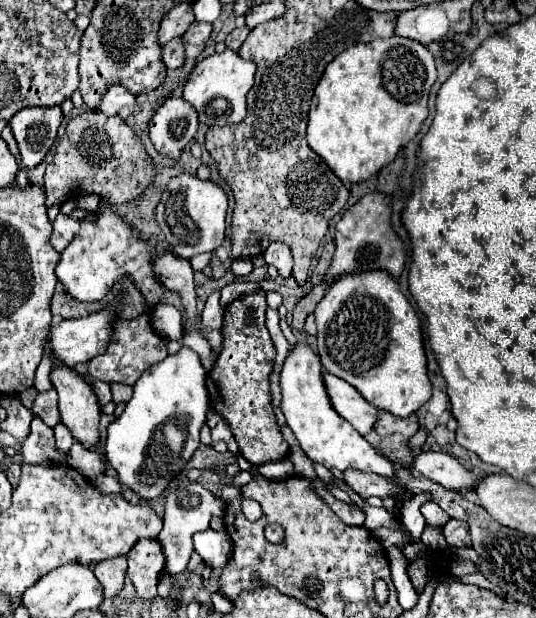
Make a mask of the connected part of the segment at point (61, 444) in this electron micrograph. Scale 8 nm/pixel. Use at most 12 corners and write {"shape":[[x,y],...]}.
{"shape":[[63,424],[55,426],[55,450],[67,454],[73,444]]}

